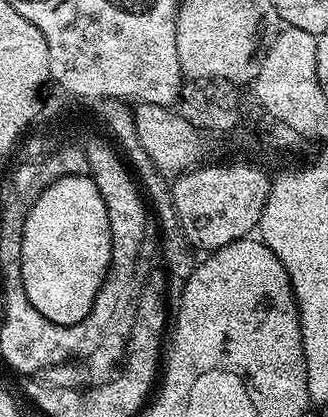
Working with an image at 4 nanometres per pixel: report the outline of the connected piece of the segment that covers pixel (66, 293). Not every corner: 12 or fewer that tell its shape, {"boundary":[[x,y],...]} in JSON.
{"boundary":[[89,175],[29,204],[28,301],[56,325],[88,317],[110,269],[108,212]]}

